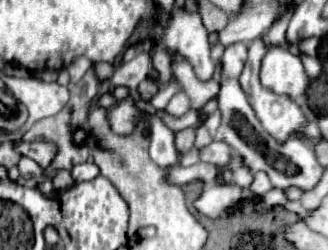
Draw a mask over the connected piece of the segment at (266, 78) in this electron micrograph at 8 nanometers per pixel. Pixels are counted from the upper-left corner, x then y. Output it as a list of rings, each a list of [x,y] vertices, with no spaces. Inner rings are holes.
[[[274,47],[274,51],[268,51],[262,61],[260,83],[274,93],[298,99],[306,93],[310,79],[296,55],[292,55],[288,49]]]

